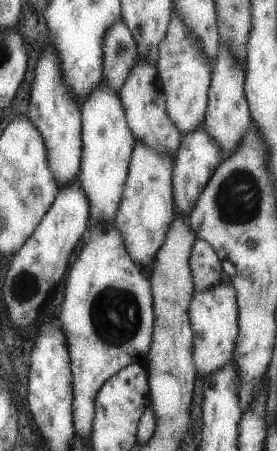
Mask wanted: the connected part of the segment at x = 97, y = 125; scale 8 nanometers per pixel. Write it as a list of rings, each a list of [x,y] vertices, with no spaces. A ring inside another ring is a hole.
[[[98,82],[79,105],[81,111],[81,156],[77,184],[89,203],[88,226],[113,221],[127,176],[135,142],[127,126],[123,105],[116,91]]]

